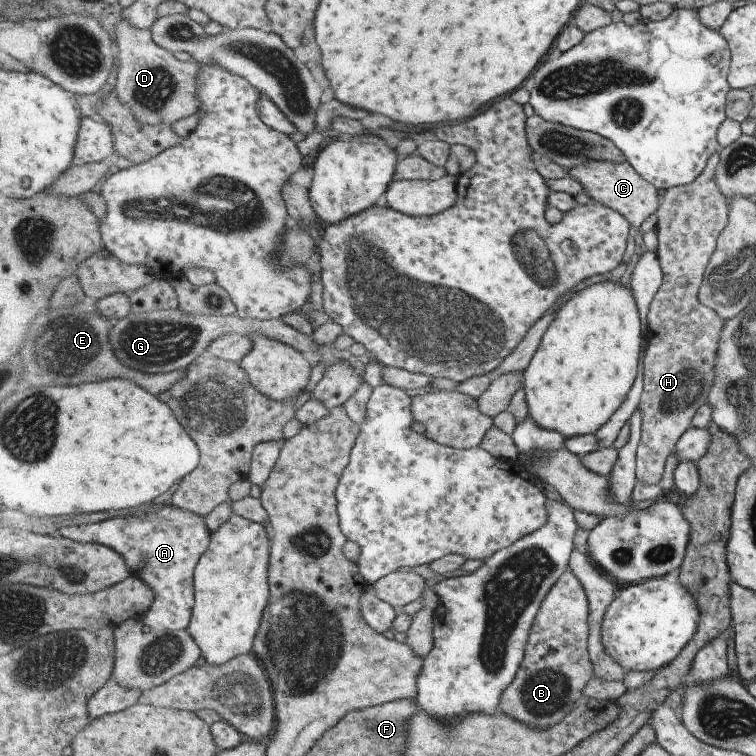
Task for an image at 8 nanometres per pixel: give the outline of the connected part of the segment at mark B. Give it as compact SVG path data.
M568 570L554 584L554 588L547 593L546 600L539 609L534 628L530 632L530 642L526 648L522 666L502 698L501 713L535 729L551 729L558 725L573 712L579 698L585 692L587 684L591 682L593 676L596 676L590 655L589 640L590 599L583 583L578 579L578 575Z

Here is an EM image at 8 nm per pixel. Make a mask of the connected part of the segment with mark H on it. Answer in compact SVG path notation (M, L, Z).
M715 153L706 169L690 185L675 187L662 192L662 204L658 210L658 246L656 252L664 270L663 284L655 295L648 314L649 346L644 362L644 391L638 410L642 414L642 437L636 462L638 480L645 484L659 484L665 470L667 458L678 445L679 439L692 426L698 410L708 404L708 396L714 381L715 359L718 353L720 334L727 320L722 319L712 307L705 306L699 298L705 281L705 273L714 252L718 248L722 231L730 220L730 200L723 194L718 181L717 167L720 153Z

